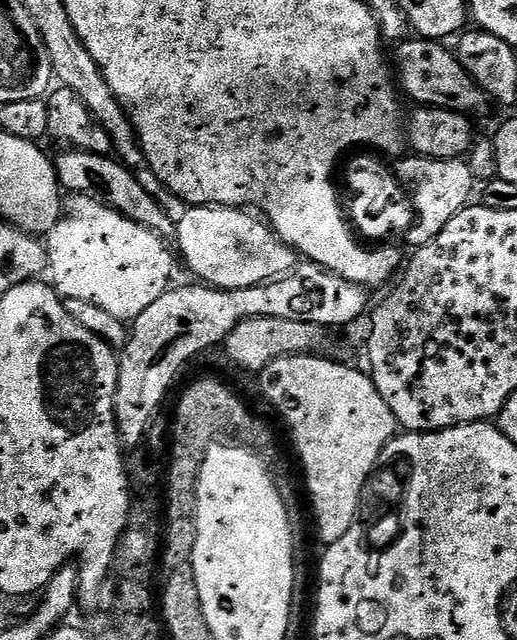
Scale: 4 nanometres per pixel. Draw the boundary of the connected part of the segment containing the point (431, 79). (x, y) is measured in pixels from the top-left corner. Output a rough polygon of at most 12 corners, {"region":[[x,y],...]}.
{"region":[[395,46],[399,92],[426,109],[486,112],[488,94],[455,52]]}

